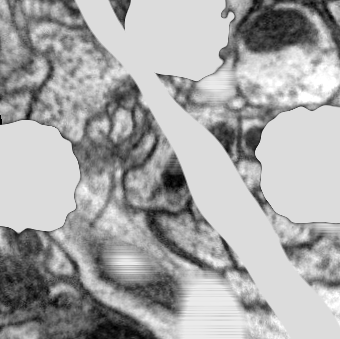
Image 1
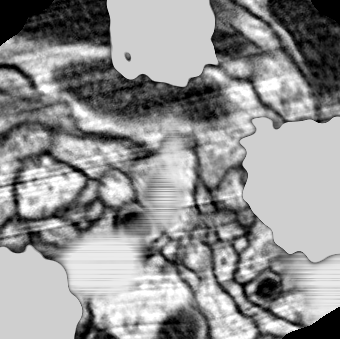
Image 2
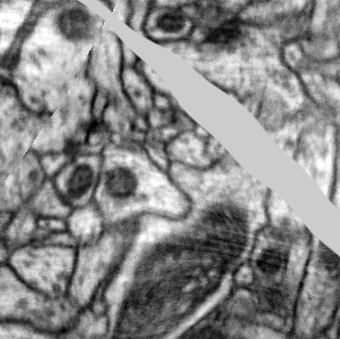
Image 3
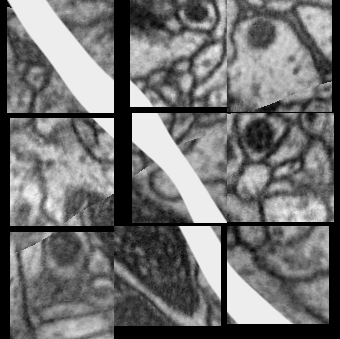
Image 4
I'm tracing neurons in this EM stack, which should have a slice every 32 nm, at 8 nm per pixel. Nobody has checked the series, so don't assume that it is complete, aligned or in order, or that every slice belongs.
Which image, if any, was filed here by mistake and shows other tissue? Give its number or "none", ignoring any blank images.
none

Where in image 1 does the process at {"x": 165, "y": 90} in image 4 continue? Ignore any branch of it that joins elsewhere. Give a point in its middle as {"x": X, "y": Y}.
{"x": 165, "y": 182}

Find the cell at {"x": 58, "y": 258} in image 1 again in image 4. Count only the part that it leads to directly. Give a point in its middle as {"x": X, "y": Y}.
{"x": 100, "y": 264}

